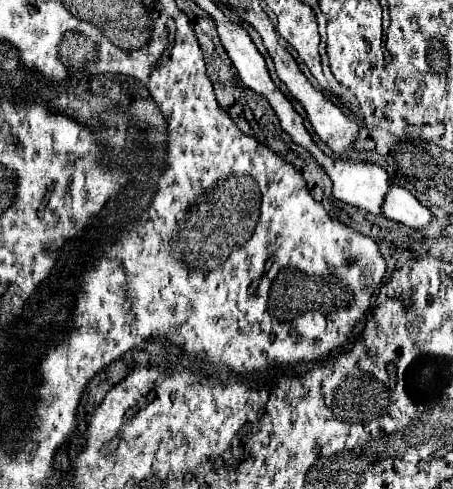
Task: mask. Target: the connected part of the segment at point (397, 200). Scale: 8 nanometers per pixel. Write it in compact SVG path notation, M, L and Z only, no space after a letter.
M393 184L385 194L381 212L385 218L411 228L423 228L431 222L429 208L423 206L407 188L397 184Z

